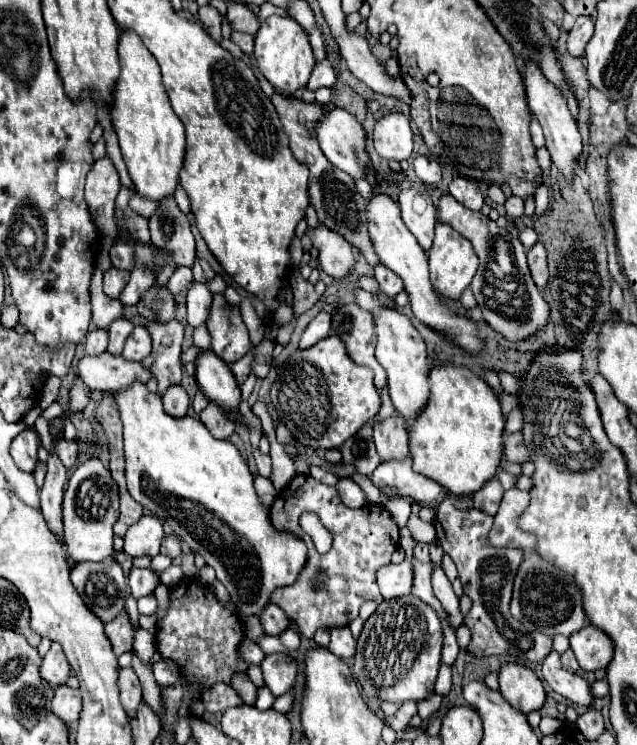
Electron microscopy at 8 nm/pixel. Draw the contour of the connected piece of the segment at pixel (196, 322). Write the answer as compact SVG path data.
M195 283L187 291L187 323L197 329L207 325L211 313L211 291L203 283Z

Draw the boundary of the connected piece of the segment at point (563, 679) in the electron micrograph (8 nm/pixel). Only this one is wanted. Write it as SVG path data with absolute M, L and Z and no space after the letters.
M551 651L545 657L545 661L543 661L543 677L549 683L549 687L555 693L559 693L561 697L565 697L565 699L569 699L573 703L579 703L579 705L591 705L593 697L591 697L589 683L581 675L561 669L557 651Z

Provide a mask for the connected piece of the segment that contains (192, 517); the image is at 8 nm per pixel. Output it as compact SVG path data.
M133 381L129 387L107 393L105 397L111 397L117 403L123 423L127 489L133 499L141 503L145 511L163 519L183 543L217 571L217 579L227 587L237 609L257 615L269 603L269 593L275 587L291 585L297 579L297 573L305 563L305 543L291 533L277 533L277 529L269 525L269 511L261 505L253 489L253 473L231 441L215 439L195 417L167 415L161 397L151 393L141 381Z

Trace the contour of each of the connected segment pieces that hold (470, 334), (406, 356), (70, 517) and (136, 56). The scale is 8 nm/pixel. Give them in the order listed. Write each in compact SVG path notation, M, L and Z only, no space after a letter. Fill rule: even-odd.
M367 167L365 171L365 179L367 183L371 185L373 189L373 195L367 199L367 207L365 207L365 215L367 215L367 229L369 229L369 239L373 243L373 249L379 257L379 261L389 267L391 271L395 271L403 283L405 283L405 291L409 293L409 301L411 301L411 307L413 307L413 313L415 317L449 335L459 347L475 353L483 347L483 341L481 337L477 337L477 331L475 331L475 325L465 319L465 317L459 317L459 315L453 315L449 309L445 309L441 303L439 303L439 297L437 293L433 291L431 287L431 281L429 281L429 265L427 265L427 253L421 249L421 245L417 243L417 239L409 233L409 229L405 227L405 223L401 221L401 213L399 213L399 205L387 195L387 193L379 193L377 189L383 185L383 179L377 175L377 171L373 167Z
M379 305L373 319L375 319L375 335L377 335L375 357L379 365L387 371L387 385L393 405L405 419L409 419L429 399L429 387L427 387L429 365L427 365L425 341L419 335L419 331L413 327L411 319L403 315L395 305Z
M99 459L81 463L65 489L63 499L63 523L65 523L65 547L75 563L81 561L103 561L115 553L113 549L113 525L119 517L119 489L109 469ZM79 489L87 489L87 509L79 501Z
M135 33L119 35L119 61L121 77L117 79L111 109L111 121L119 137L119 147L137 193L149 201L163 201L173 197L179 185L179 173L185 163L185 127L169 105L155 57Z

